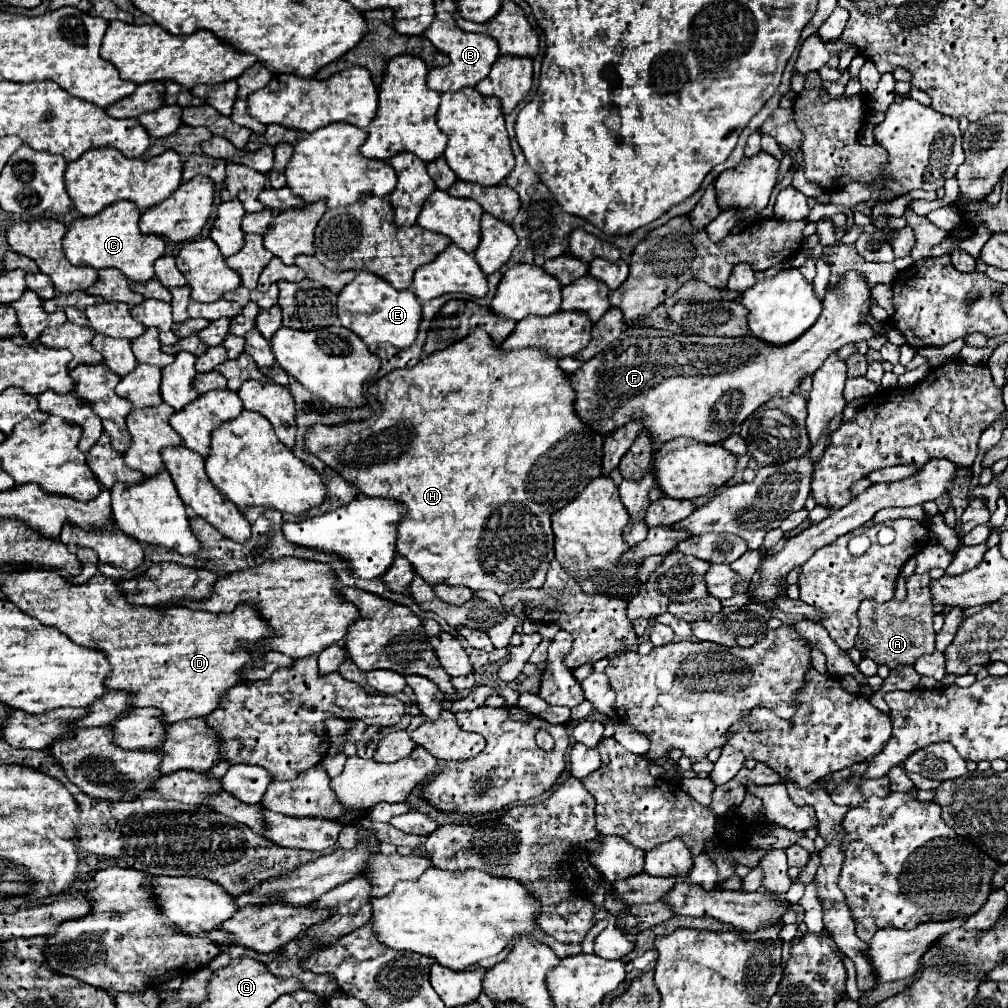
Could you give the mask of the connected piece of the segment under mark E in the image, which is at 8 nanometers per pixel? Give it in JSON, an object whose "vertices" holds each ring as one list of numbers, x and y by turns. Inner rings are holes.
{"vertices":[[360,271,338,295,338,319,342,327,354,331,366,345,390,343,398,349,408,349,418,335,422,309,410,289,398,291,382,277,370,271]]}

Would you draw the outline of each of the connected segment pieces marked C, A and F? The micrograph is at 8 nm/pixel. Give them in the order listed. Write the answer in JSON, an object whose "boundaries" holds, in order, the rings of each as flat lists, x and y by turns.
{"boundaries":[[[130,201,108,205,94,217,78,217,64,235,64,255,72,265,94,269,120,269,130,281,144,283,154,277,154,261,164,255,164,239,156,235,142,235,138,229,140,211]],[[912,575,906,581,906,599,880,605,874,601,864,601,860,605,860,631,856,637,856,649,862,657,876,661,878,665,888,665,896,669,898,665,912,665,920,655,934,651,934,629,932,629,932,601,930,601,930,575]],[[846,273,844,281,834,287,834,289,828,289,826,291,826,301,822,303,824,309,822,309,822,315,818,317,816,325,812,325,812,329,808,329,808,333,804,333,804,337,798,337,796,341,784,345,784,347,772,347,772,345,766,345,764,341,756,339,756,337,698,337,698,335,678,335,678,333,668,333,668,331,654,331,654,329,648,329,648,327,628,327,622,331,620,339,616,339,612,345,608,345,608,349,604,349,604,353,598,353,596,357,592,357,590,361,586,361,578,371,574,371,570,375,570,383,572,383,572,389,576,391,576,399,574,399,574,409,576,409,576,415,580,417,580,421,584,421,592,431,600,433,600,435,610,435,614,433,616,429,624,427,628,421,642,421,644,425,644,431,652,437,652,441,656,445,662,445,666,441,672,441,676,437,692,437,700,443,710,443,710,445,716,445,716,443,724,443,724,439,728,439,738,425,742,425,742,421,754,413,760,405,764,405,766,401,770,401,772,397,788,397,790,393,794,393,798,387,800,387,800,381,806,377,806,375,814,375,814,371,824,363,824,359,834,353,836,349,848,345,848,343,858,343,858,341,868,341,870,337,874,335,884,335,886,339,890,339,890,343,894,345,904,345,904,337,900,337,900,333,896,333,896,329,892,329,892,325,882,325,882,329,876,333,868,323,866,323,866,313,868,313,868,307,870,307,870,289,868,285,864,283,864,279,858,275,858,273]]]}

